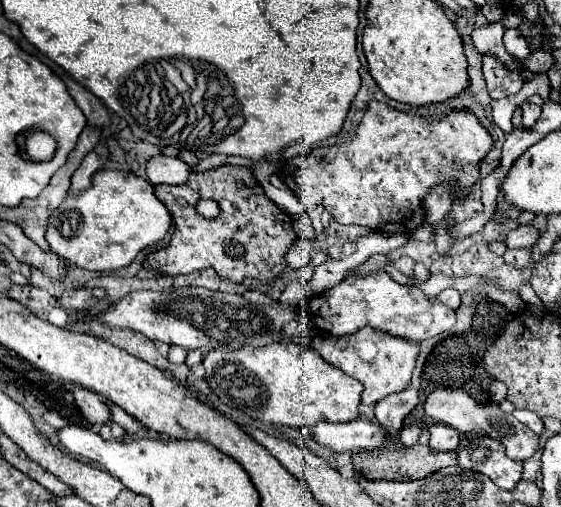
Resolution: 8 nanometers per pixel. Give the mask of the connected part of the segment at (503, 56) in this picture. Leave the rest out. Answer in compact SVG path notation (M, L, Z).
M490 23L488 27L480 27L472 33L472 41L474 41L474 47L478 49L480 55L492 55L496 59L500 59L500 63L508 69L508 71L516 71L522 81L530 81L534 75L528 71L526 65L522 65L520 61L516 61L504 47L502 43L502 33L504 33L504 27L502 23Z

